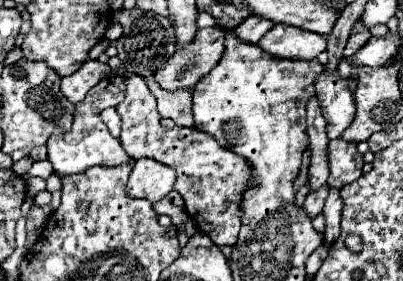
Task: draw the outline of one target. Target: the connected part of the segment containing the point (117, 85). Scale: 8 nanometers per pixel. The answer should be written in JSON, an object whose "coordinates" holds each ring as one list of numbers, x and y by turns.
{"coordinates":[[108,75,104,77,98,85,94,85,90,89,90,93,86,95,84,101,80,101,76,105,76,113,74,113,74,123,70,131,54,131,52,137,48,139,48,161,52,163,54,171,64,177,64,175,76,175,76,173,84,173,84,169,90,169,94,165,124,165,130,163,132,159,126,155,126,151,122,149,120,141,116,137,110,135,110,131,106,129,106,125,100,121,98,113,106,107,114,107,118,105,118,101,124,99,124,77,122,75]]}

